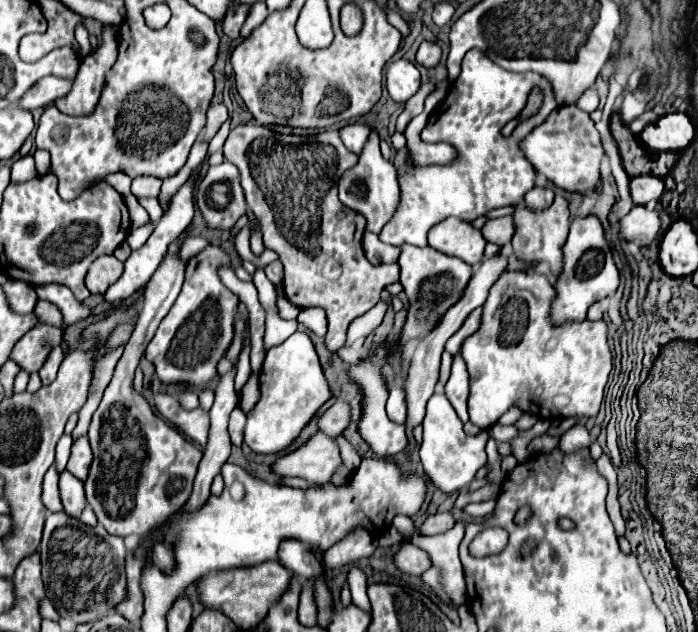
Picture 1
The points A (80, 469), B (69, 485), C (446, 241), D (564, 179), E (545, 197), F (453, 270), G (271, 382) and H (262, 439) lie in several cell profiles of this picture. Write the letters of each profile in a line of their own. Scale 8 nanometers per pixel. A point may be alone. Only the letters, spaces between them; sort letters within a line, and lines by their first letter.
A
B
C
D
E
F
G H

